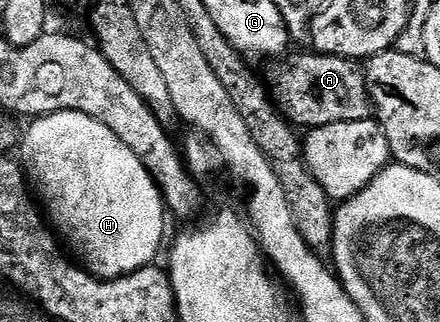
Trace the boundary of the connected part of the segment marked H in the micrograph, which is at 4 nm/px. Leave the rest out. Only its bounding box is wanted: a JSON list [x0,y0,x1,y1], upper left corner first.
[19,110,167,279]

